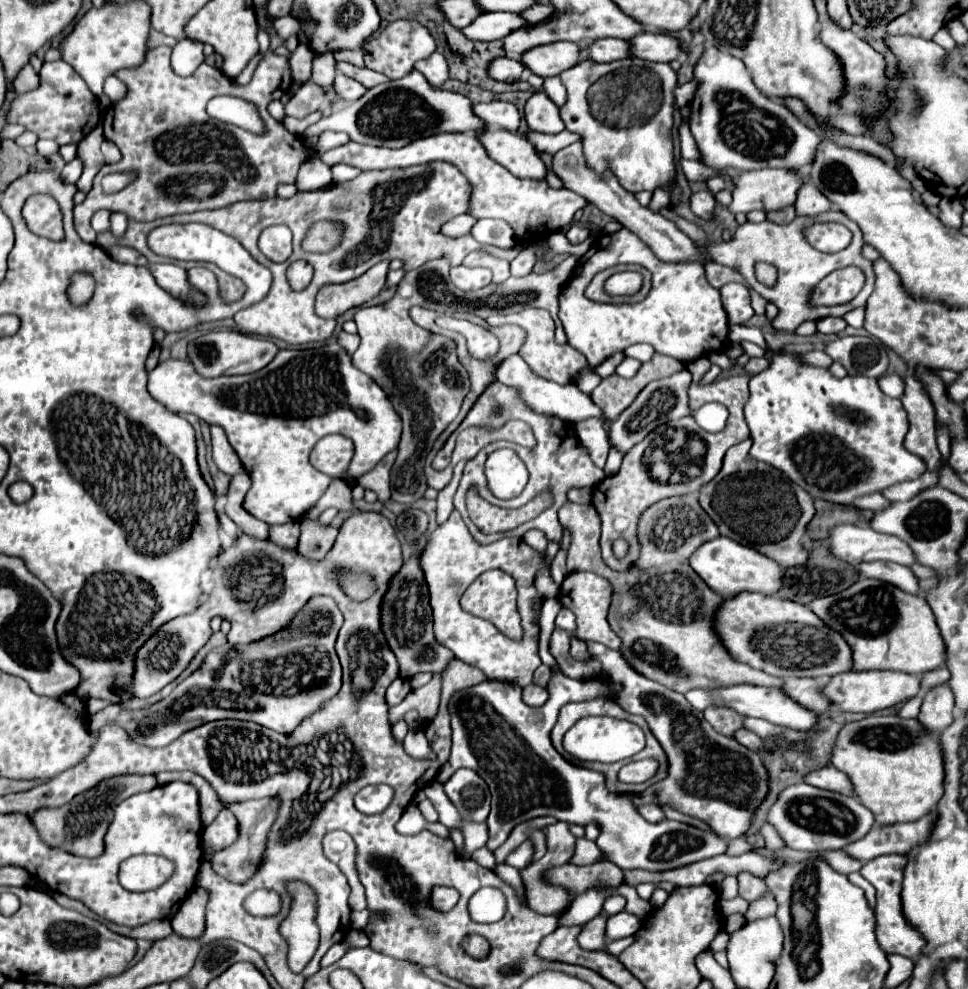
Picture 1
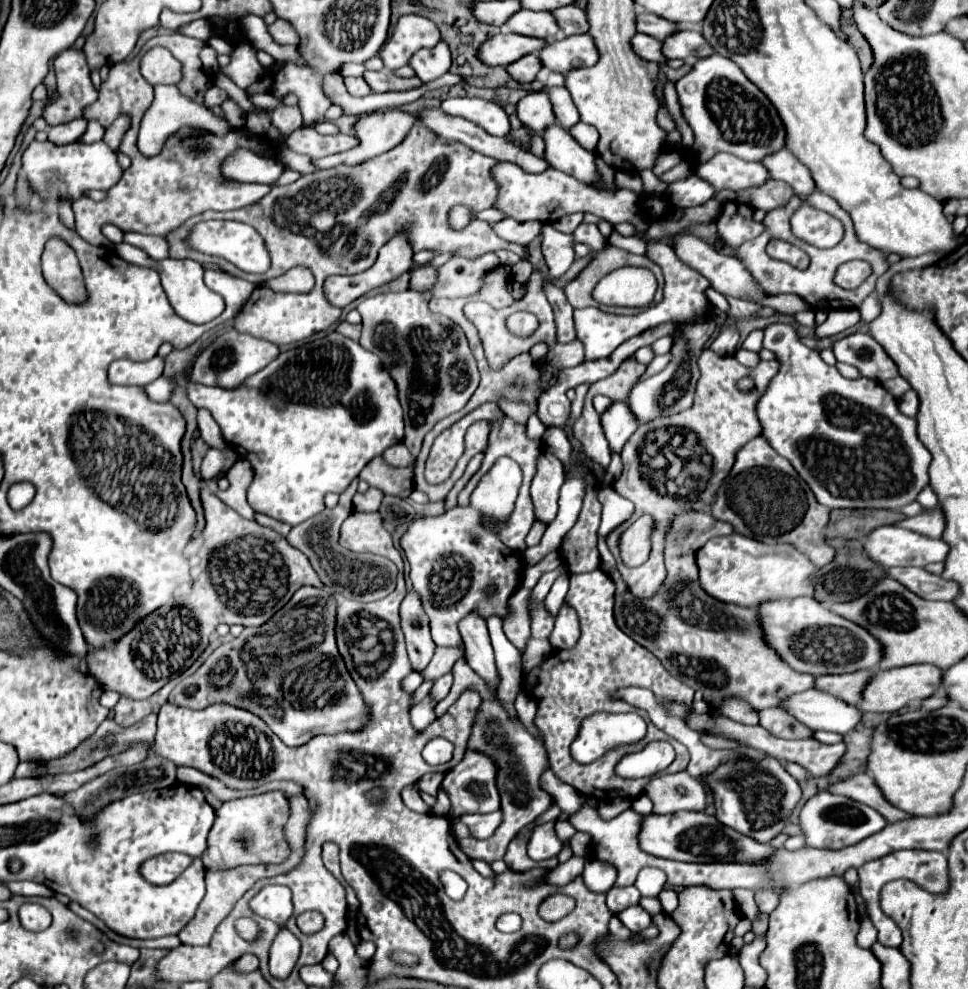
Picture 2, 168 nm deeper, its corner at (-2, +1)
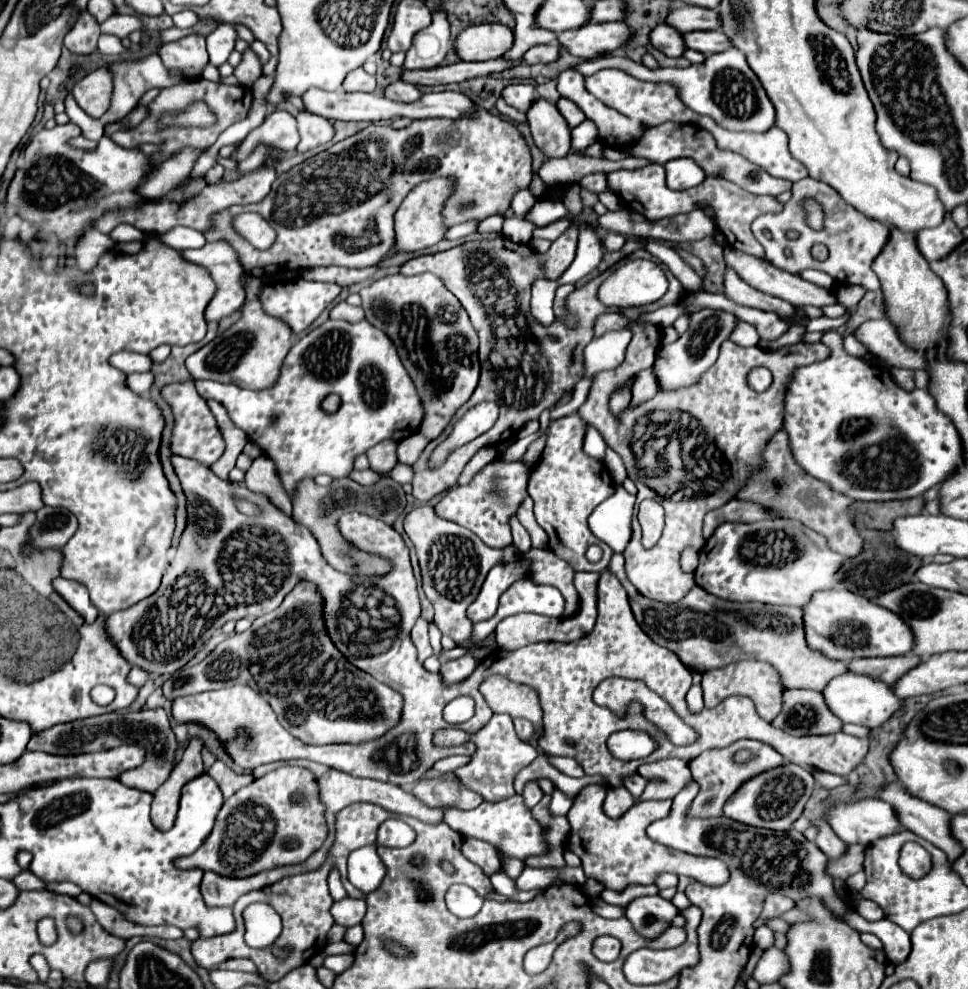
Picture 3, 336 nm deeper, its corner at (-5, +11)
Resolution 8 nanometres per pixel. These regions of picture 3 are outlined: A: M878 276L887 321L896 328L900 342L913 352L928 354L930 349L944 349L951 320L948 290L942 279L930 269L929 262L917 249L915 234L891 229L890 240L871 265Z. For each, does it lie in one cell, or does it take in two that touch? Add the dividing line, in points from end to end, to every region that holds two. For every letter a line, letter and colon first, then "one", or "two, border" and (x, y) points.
A: one

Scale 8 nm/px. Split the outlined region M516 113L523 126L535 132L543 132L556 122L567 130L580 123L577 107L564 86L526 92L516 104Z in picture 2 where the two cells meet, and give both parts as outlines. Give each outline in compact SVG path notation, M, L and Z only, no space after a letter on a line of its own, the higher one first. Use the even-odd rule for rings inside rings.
M551 87L546 92L553 106L555 120L560 126L564 127L564 129L571 130L571 127L580 123L579 112L575 104L573 104L571 95L566 87Z
M545 90L526 92L516 104L519 121L535 132L543 132L552 123L556 123L551 100Z

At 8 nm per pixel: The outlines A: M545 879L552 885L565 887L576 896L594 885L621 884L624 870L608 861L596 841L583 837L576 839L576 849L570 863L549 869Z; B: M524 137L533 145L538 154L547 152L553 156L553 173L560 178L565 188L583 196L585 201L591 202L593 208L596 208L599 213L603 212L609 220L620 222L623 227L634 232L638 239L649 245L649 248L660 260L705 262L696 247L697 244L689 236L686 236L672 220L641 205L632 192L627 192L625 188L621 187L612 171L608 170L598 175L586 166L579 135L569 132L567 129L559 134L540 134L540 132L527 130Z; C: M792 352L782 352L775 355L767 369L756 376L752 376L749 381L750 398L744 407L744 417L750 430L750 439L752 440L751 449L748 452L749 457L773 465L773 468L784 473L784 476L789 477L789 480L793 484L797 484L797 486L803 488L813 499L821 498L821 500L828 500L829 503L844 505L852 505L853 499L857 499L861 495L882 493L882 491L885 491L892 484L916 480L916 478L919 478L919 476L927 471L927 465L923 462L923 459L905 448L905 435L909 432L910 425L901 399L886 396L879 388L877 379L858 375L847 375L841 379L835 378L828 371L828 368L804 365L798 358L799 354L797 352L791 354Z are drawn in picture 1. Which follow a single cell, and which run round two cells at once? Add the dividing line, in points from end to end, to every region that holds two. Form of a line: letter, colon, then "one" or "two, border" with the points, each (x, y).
A: two, border (607, 861), (590, 864), (569, 863)
B: two, border (579, 141), (574, 141), (552, 155)
C: one

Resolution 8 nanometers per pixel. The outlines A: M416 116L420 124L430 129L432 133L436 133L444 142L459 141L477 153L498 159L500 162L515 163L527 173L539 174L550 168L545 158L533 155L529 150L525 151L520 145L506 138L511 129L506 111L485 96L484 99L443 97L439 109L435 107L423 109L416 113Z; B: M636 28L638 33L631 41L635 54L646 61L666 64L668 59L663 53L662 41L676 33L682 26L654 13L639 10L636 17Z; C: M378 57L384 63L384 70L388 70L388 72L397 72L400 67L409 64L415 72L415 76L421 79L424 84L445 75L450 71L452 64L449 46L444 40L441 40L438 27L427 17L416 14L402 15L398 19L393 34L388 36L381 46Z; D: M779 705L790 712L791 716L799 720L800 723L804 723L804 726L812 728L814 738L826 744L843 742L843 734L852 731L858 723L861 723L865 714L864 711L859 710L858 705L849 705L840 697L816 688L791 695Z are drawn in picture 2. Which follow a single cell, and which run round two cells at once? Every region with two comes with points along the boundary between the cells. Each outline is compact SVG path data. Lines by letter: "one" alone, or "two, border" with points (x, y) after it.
A: two, border (439, 108), (448, 114), (461, 116), (477, 124), (490, 134), (505, 137)
B: two, border (638, 33), (650, 34), (661, 41)
C: two, border (440, 40), (433, 46), (419, 48), (410, 57), (408, 63)
D: two, border (814, 732), (821, 729), (842, 734)

